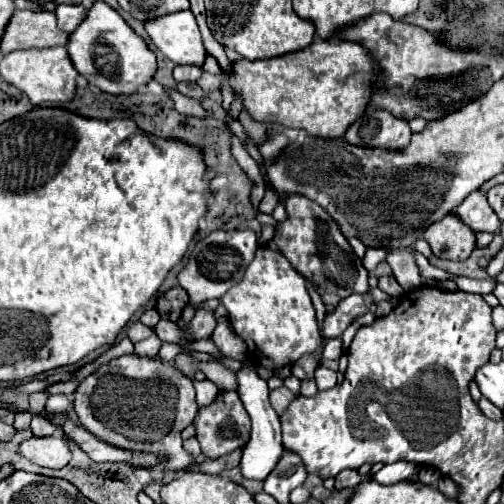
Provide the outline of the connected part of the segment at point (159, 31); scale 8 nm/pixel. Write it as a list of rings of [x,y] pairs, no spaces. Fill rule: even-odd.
[[[191,10],[161,16],[145,22],[145,30],[153,44],[175,64],[203,66],[207,50],[201,42],[201,34]]]

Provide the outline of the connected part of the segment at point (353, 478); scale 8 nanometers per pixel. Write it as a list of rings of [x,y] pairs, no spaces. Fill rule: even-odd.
[[[343,470],[337,474],[335,478],[335,490],[343,490],[343,488],[351,488],[357,486],[361,482],[365,482],[369,476],[359,476],[357,470]]]

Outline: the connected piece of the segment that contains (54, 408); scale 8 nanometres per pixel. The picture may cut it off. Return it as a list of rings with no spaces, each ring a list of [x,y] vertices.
[[[53,394],[49,396],[47,404],[45,404],[45,410],[51,410],[51,412],[67,412],[71,406],[69,398],[65,394]]]

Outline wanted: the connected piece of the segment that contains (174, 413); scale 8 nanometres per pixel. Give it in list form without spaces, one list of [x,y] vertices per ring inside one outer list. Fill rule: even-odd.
[[[119,356],[99,366],[75,390],[73,410],[91,434],[117,444],[119,448],[157,452],[169,456],[167,472],[175,474],[193,464],[191,454],[181,446],[181,432],[195,420],[195,388],[169,362],[145,356]]]

